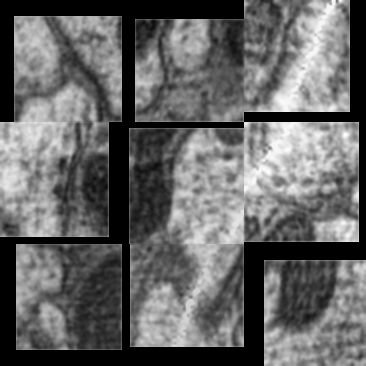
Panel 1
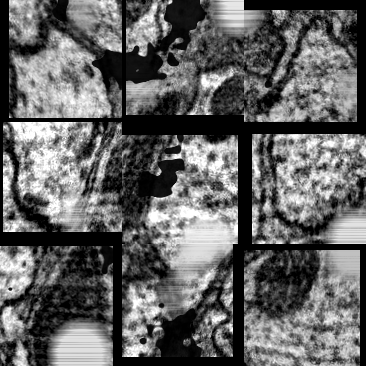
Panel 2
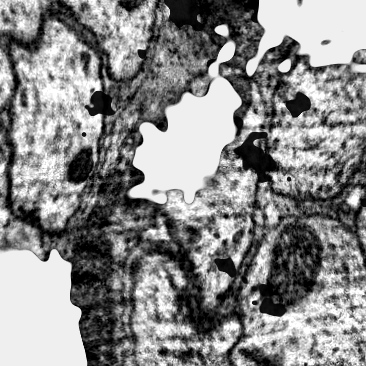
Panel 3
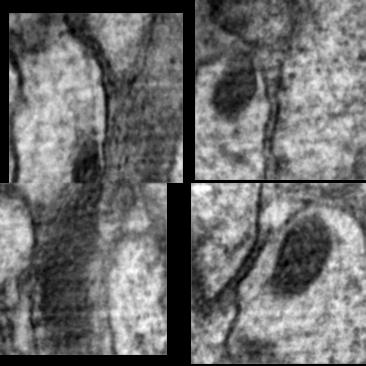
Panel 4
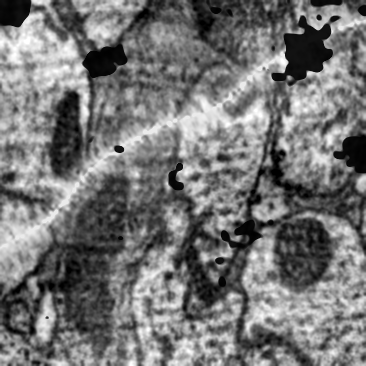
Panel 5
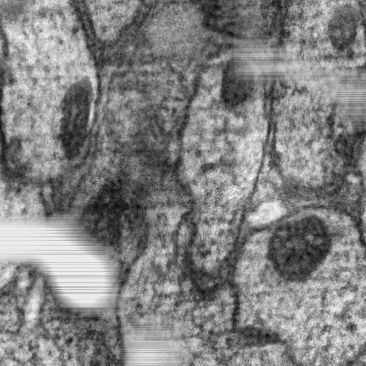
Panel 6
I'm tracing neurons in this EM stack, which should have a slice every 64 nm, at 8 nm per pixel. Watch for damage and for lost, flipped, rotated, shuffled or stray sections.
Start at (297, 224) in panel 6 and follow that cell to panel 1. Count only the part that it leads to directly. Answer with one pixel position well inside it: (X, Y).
(327, 322)

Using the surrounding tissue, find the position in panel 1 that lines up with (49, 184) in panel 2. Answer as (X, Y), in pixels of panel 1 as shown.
(21, 200)

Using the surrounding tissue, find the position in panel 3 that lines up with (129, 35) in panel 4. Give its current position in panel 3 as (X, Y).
(132, 30)

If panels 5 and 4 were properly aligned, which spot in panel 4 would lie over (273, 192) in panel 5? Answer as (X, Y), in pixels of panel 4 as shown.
(279, 191)

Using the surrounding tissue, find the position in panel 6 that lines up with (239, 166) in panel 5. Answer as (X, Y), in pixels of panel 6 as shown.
(240, 171)

